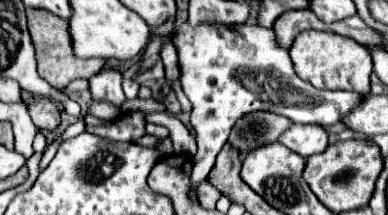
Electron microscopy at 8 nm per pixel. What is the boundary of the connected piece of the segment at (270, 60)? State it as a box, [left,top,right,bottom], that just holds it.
[171,22,361,198]

